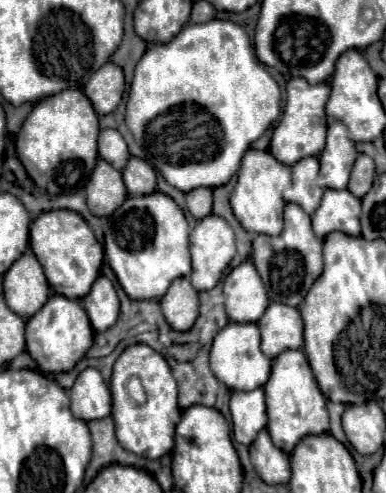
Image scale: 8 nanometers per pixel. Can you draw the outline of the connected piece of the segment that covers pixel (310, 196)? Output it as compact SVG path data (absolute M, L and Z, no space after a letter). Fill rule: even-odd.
M317 157L301 159L291 169L293 169L293 187L291 187L291 193L287 195L287 201L297 203L305 213L313 215L323 195L323 189L317 187L319 159Z

